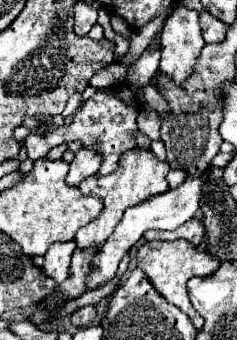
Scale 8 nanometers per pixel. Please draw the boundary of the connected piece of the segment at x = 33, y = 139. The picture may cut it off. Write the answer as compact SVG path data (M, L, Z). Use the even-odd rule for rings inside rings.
M99 89L99 93L95 93L81 107L81 111L75 113L71 125L61 125L61 127L53 129L45 137L39 137L39 135L31 133L25 139L25 147L27 147L27 157L35 161L39 157L45 157L49 153L49 149L55 147L55 145L69 143L69 141L81 141L85 147L93 147L93 149L101 151L103 163L101 163L99 175L109 175L111 171L115 171L123 151L127 151L129 147L137 145L135 143L135 131L137 131L137 109L125 105L117 95L111 95L111 93L105 93L103 89Z

